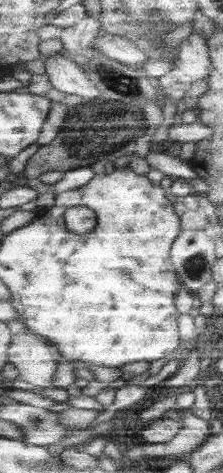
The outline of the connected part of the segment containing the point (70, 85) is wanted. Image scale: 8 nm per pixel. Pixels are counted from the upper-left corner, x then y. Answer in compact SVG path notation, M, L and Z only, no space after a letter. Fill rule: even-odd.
M62 52L52 55L44 64L51 84L58 91L78 95L86 102L101 96L101 91L87 76L85 69L62 56Z

